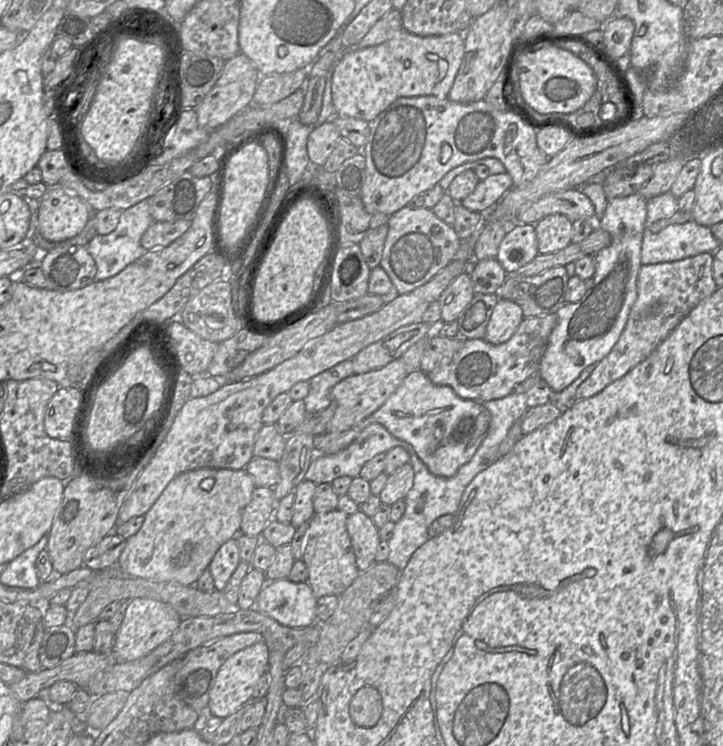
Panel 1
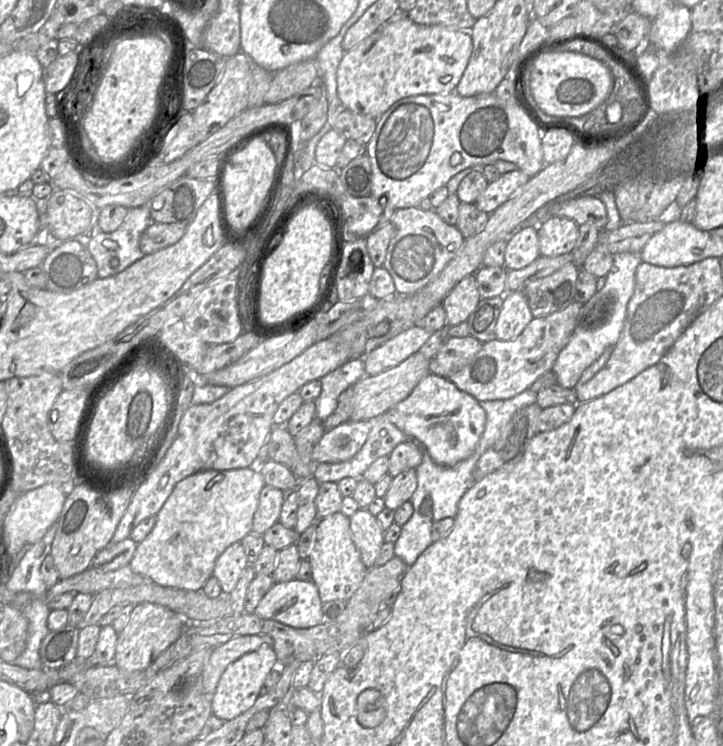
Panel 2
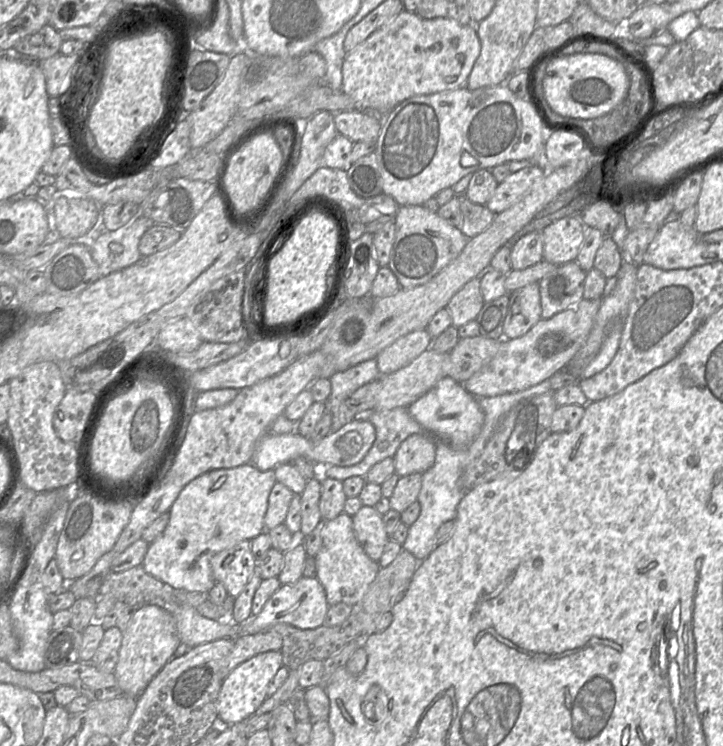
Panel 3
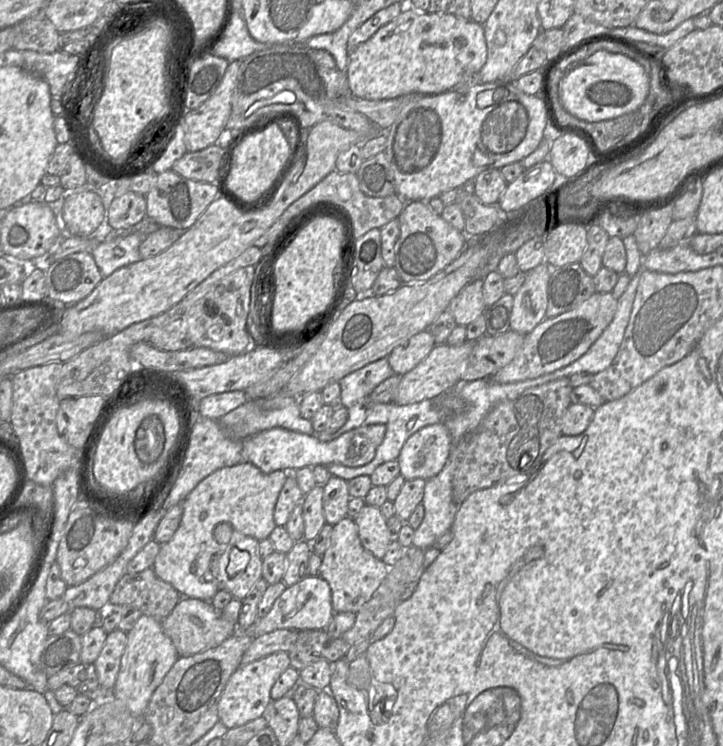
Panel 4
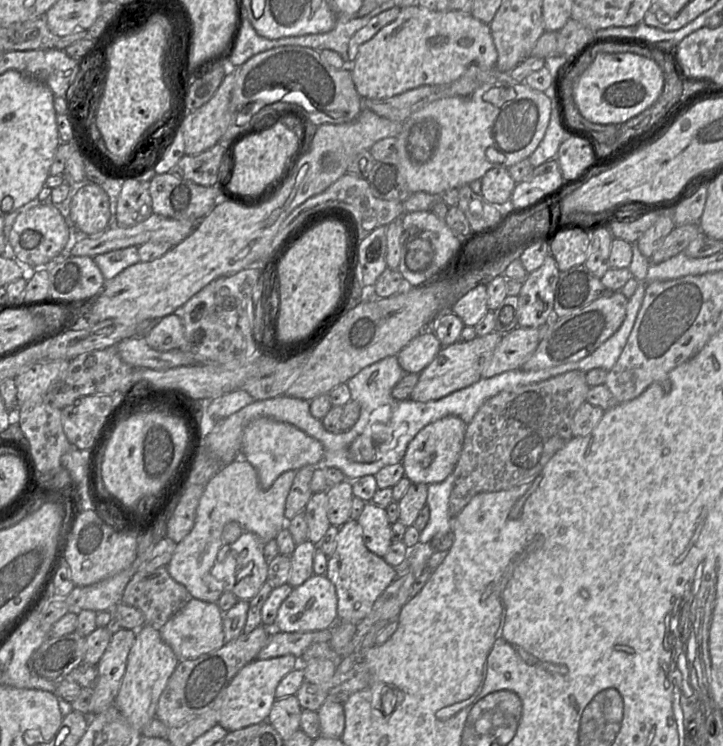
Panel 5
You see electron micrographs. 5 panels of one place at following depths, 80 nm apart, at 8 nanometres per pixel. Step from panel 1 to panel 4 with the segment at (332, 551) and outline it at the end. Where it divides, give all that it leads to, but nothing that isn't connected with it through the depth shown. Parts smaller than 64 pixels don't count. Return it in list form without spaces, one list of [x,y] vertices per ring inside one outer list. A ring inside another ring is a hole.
[[[346,516],[333,526],[330,545],[322,555],[320,577],[325,579],[331,588],[334,613],[357,613],[371,599],[388,571],[389,567],[381,559],[362,546],[353,518]]]

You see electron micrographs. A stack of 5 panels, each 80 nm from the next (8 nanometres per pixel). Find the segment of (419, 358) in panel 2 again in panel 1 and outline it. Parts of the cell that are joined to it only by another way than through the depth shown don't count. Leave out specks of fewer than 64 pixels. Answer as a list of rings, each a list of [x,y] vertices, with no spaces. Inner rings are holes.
[[[400,357],[382,368],[349,376],[337,383],[331,390],[331,399],[337,403],[337,408],[325,433],[345,432],[372,415],[398,389],[408,374],[408,366]]]

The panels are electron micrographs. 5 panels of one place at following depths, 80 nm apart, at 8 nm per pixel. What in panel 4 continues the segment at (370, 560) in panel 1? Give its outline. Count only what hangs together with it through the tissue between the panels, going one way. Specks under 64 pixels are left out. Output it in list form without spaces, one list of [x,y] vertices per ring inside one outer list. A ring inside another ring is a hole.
[[[365,505],[354,518],[362,546],[373,556],[381,559],[385,556],[391,543],[384,518],[379,507]]]

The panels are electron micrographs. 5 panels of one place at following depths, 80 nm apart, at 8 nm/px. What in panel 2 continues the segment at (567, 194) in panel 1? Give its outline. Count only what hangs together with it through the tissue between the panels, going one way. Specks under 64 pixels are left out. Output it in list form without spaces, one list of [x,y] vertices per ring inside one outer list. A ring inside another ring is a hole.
[[[584,196],[546,205],[548,205],[549,215],[569,218],[579,226],[589,224],[602,231],[608,222],[605,205],[598,196]]]

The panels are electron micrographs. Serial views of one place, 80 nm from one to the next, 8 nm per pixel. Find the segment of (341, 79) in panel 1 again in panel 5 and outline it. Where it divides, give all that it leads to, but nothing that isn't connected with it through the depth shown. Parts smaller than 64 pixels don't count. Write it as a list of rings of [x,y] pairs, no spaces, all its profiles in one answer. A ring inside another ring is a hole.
[[[417,4],[402,7],[398,17],[381,28],[370,40],[363,43],[358,50],[357,56],[348,66],[351,72],[357,92],[363,99],[386,99],[408,90],[429,85],[443,85],[457,80],[470,65],[477,65],[481,68],[494,68],[497,62],[497,50],[495,48],[489,24],[485,24],[474,18],[469,13],[459,11],[430,11]]]

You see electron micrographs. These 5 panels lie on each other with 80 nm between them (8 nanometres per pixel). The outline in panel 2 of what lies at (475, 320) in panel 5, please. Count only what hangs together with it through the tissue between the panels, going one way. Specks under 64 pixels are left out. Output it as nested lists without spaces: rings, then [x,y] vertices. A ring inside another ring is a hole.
[[[468,275],[457,283],[442,302],[447,327],[467,322],[480,299],[474,275]]]

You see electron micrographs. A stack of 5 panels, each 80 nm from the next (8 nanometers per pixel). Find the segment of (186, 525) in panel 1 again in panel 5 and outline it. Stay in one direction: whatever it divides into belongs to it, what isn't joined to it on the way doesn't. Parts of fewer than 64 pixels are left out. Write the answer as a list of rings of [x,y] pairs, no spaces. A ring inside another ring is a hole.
[[[237,457],[230,464],[222,466],[206,484],[196,510],[194,526],[190,533],[177,543],[166,566],[170,576],[186,588],[191,587],[197,591],[215,587],[210,570],[216,568],[214,565],[220,549],[219,563],[226,558],[229,545],[244,533],[253,533],[266,543],[275,539],[283,528],[287,528],[285,505],[295,476],[296,471],[286,471],[269,489],[263,489],[256,469],[245,458]]]

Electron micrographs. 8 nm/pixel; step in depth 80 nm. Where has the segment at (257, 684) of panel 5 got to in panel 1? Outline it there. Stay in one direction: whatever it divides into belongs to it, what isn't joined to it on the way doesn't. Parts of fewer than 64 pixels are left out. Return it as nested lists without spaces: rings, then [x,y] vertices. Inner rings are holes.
[[[265,642],[253,644],[230,656],[219,668],[209,693],[207,709],[211,715],[224,719],[252,701],[252,694],[260,677],[267,673],[269,657],[270,650]]]

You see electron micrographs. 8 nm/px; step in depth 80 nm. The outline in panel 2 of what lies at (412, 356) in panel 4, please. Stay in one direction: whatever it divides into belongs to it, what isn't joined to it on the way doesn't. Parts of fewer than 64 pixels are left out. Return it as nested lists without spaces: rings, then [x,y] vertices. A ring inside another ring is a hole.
[[[422,324],[403,331],[364,356],[365,374],[374,376],[389,370],[417,353],[432,332]]]

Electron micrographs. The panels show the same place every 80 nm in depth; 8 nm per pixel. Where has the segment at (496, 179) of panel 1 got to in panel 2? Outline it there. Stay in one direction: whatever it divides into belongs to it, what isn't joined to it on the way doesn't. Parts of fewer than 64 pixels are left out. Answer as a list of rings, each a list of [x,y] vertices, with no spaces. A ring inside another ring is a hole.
[[[518,169],[502,174],[496,181],[488,184],[474,205],[480,211],[491,214],[529,179],[530,177]]]

